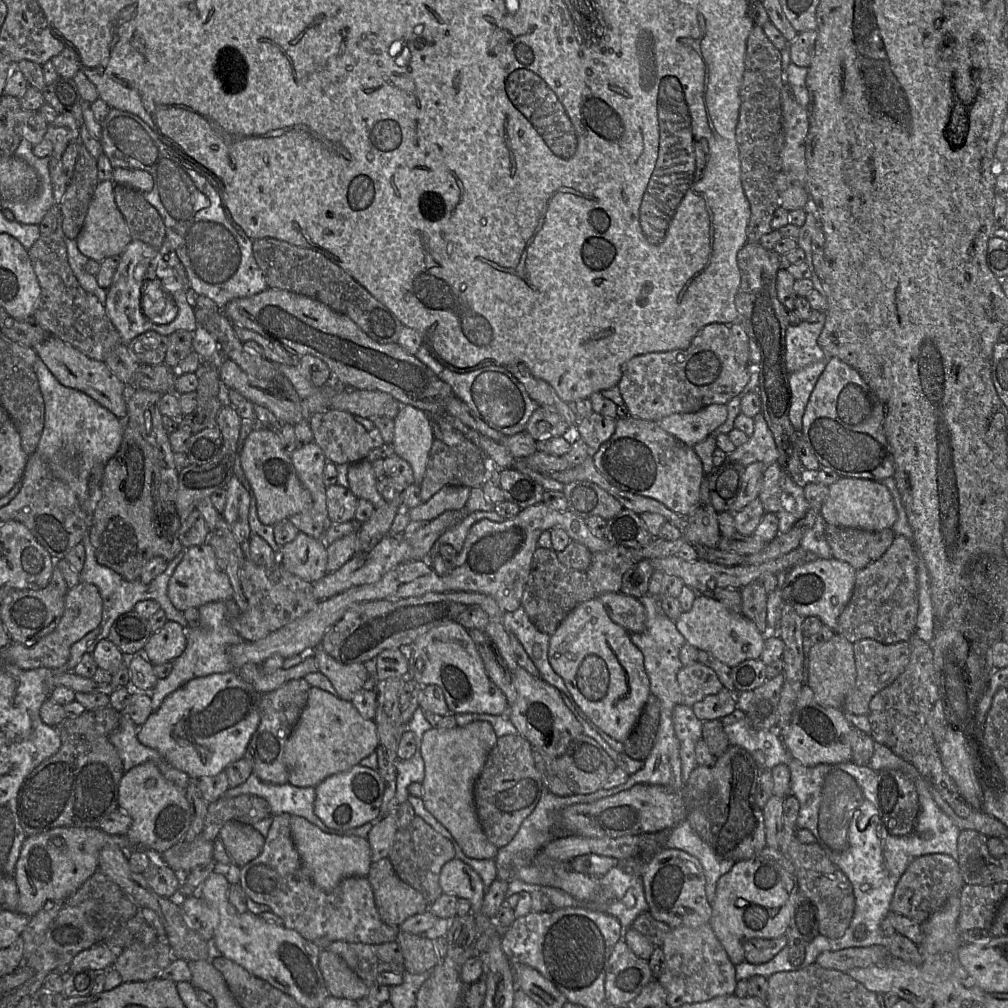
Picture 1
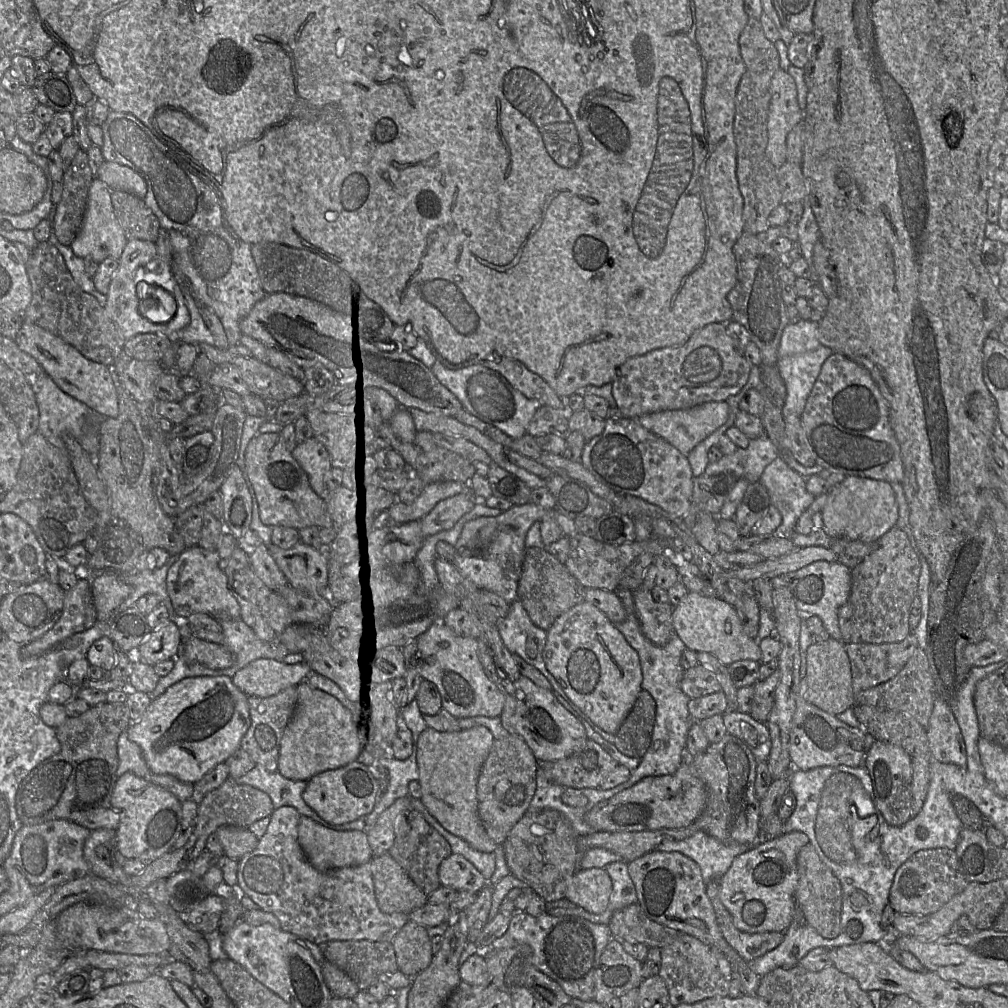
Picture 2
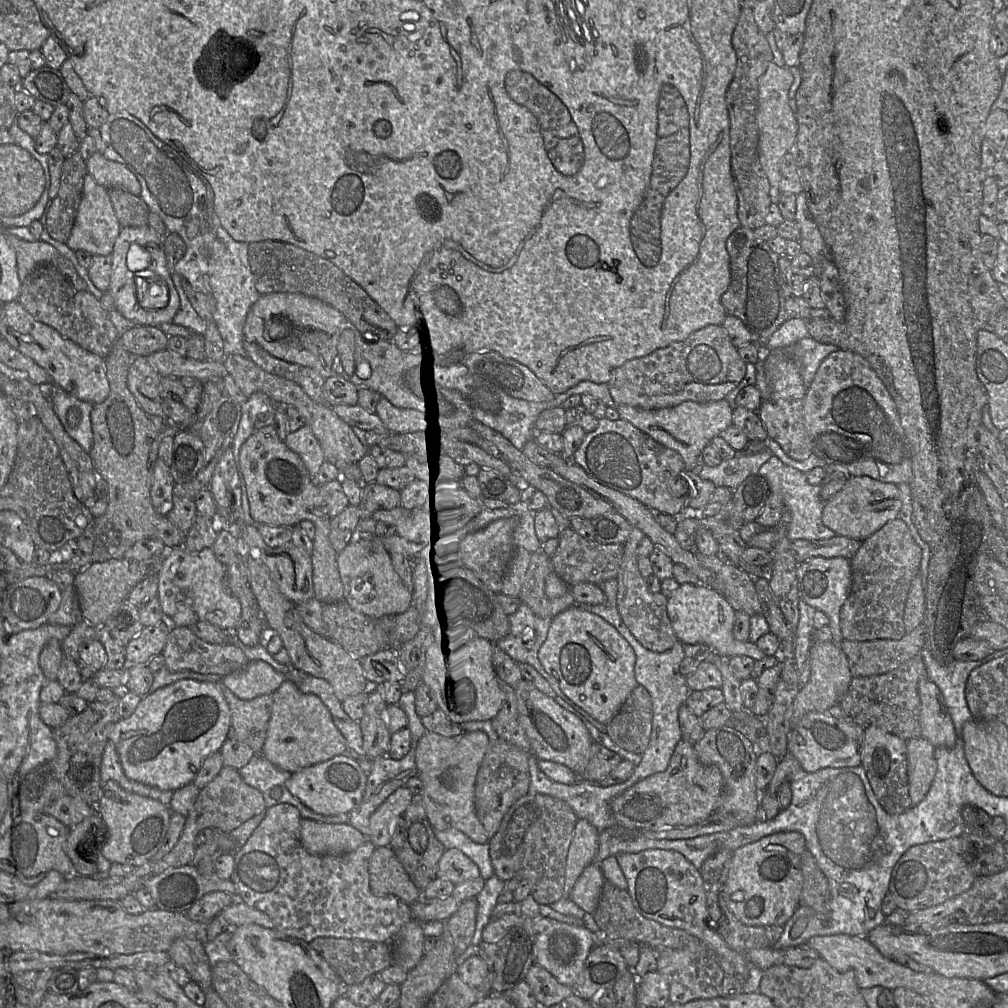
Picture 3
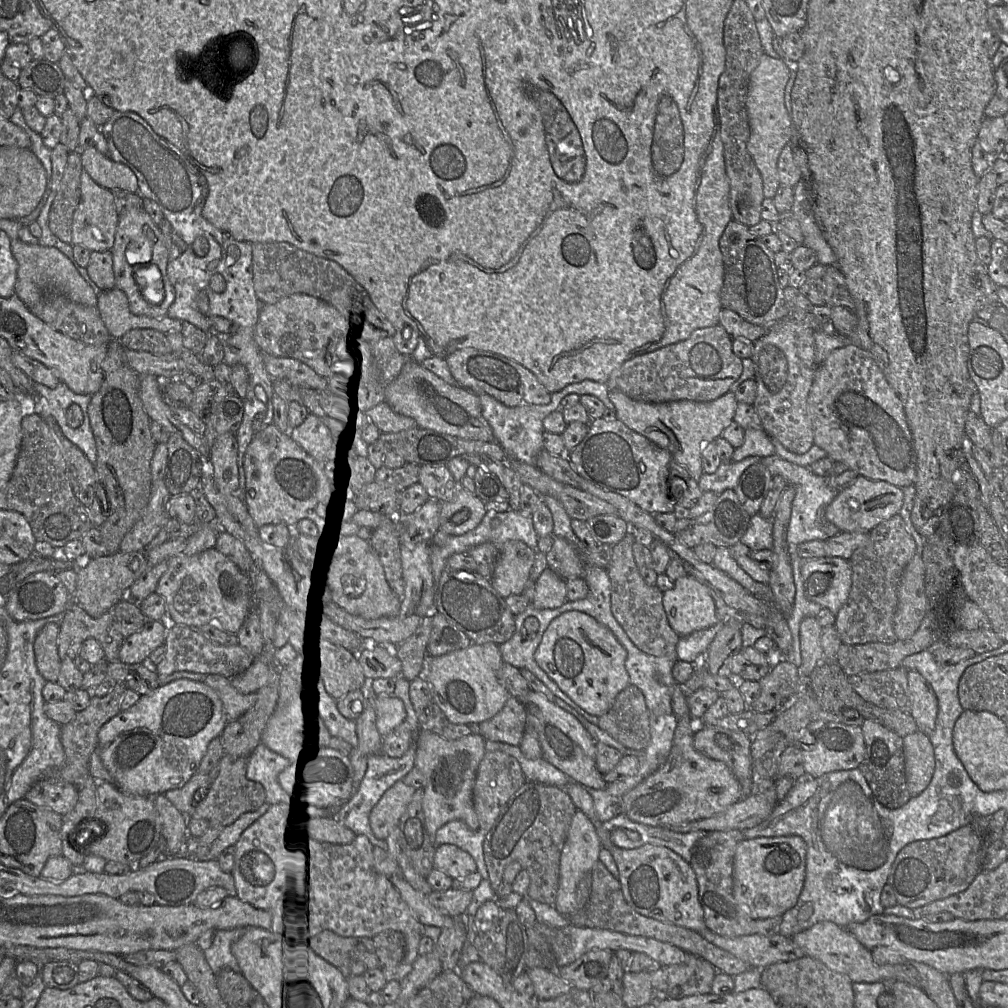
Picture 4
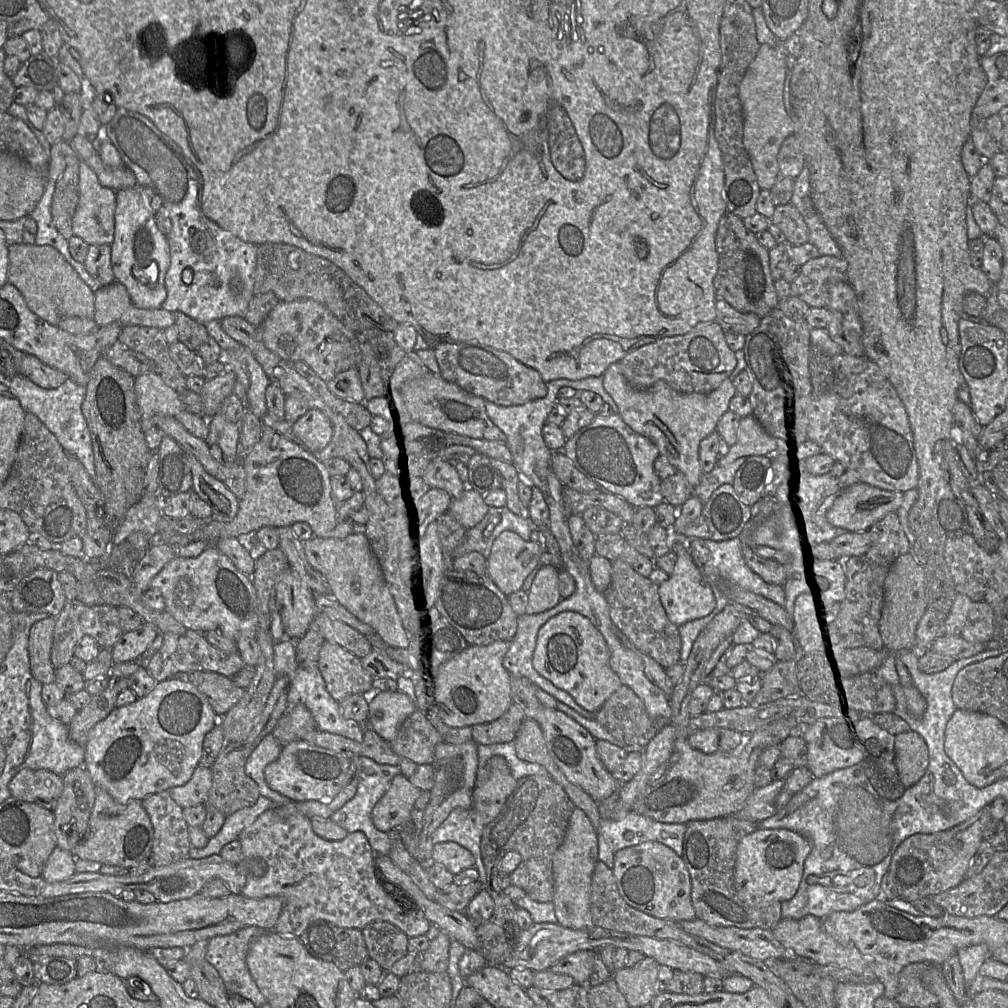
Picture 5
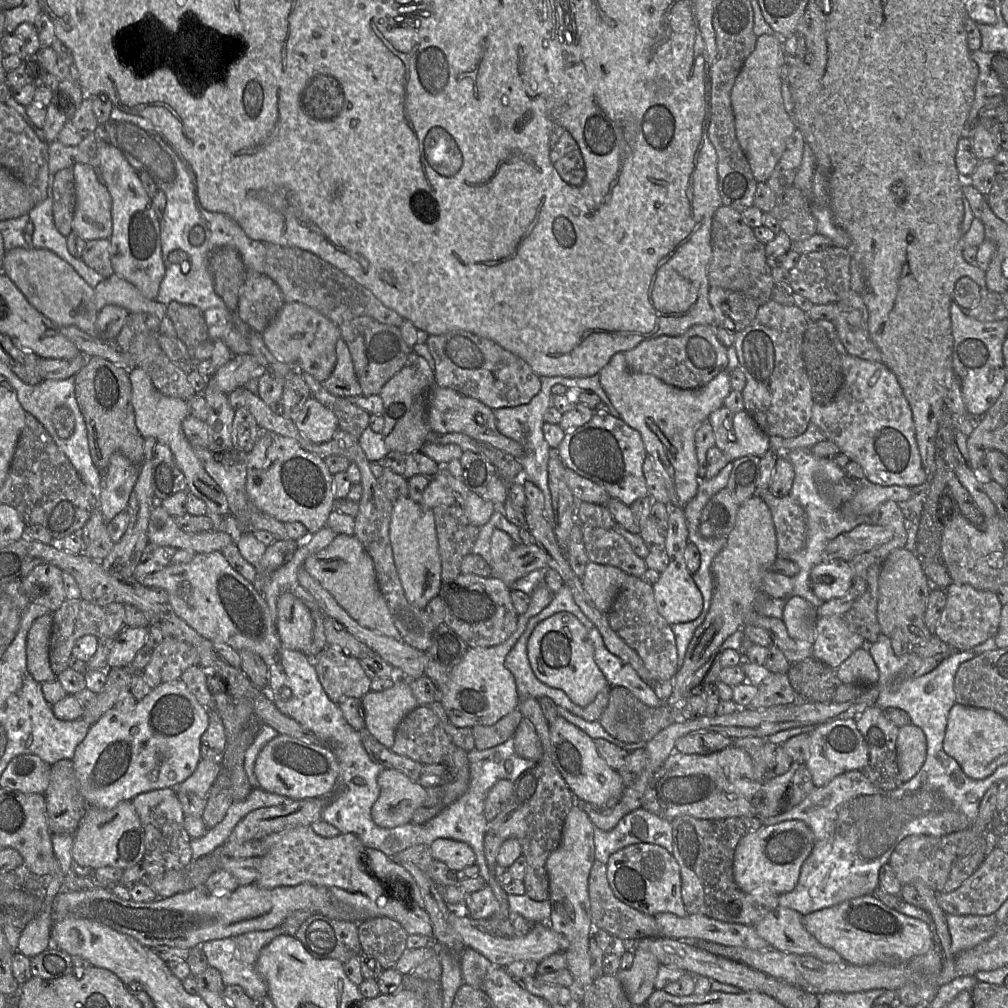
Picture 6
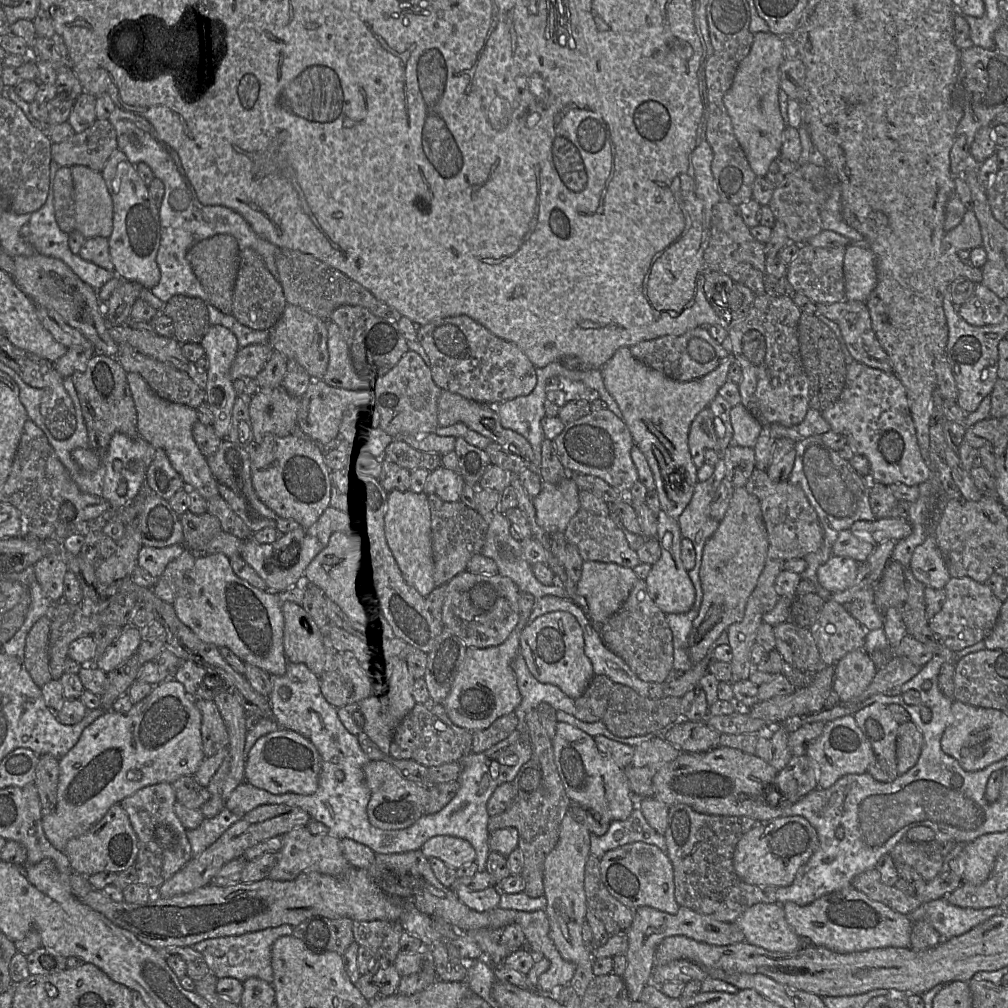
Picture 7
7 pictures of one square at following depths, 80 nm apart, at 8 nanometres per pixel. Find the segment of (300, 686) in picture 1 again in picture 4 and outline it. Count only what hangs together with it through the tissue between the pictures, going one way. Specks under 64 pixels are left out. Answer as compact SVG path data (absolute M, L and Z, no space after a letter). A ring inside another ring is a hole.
M206 675L202 682L212 688L220 698L226 722L238 719L256 701L256 693L240 693L232 686L230 678L222 675Z

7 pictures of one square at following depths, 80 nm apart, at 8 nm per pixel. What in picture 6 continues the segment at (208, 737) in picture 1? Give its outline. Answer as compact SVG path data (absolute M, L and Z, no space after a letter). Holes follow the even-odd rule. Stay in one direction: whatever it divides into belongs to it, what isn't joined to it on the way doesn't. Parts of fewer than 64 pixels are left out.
M180 678L154 686L148 695L137 701L135 706L128 711L120 711L116 708L108 710L98 721L89 727L85 738L80 744L78 744L73 758L71 759L75 776L79 783L80 792L88 803L88 806L109 810L122 801L131 801L135 796L143 792L162 788L172 788L184 782L194 773L199 761L201 760L200 739L207 729L208 724L209 710L196 700L195 696L188 690L186 684L180 680Z

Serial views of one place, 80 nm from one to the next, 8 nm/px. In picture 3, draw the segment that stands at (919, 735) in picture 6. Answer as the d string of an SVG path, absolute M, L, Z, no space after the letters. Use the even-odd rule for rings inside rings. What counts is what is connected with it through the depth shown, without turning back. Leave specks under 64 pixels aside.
M923 736L906 741L909 795L912 806L927 795L937 771L935 747Z

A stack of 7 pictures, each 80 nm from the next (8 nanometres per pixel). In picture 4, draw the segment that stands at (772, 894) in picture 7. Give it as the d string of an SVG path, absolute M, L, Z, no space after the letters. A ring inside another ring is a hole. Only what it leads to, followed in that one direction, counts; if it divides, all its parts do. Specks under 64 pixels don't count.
M738 829L707 832L693 847L690 866L695 872L698 884L699 902L704 913L704 921L709 930L728 938L760 934L779 934L782 917L752 919L737 904L733 895L733 862L735 850L744 839Z

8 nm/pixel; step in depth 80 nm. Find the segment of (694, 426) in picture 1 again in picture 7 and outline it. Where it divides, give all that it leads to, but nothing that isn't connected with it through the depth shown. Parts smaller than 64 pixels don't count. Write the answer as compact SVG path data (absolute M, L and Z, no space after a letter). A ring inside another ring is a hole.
M621 347L600 368L604 385L618 404L634 444L648 461L661 509L673 519L678 519L687 507L698 483L698 469L688 446L691 423L700 411L709 408L719 389L728 381L728 371L733 361L734 357L729 355L715 370L702 378L679 382L634 358L630 347ZM668 477L673 481L676 495L668 486Z

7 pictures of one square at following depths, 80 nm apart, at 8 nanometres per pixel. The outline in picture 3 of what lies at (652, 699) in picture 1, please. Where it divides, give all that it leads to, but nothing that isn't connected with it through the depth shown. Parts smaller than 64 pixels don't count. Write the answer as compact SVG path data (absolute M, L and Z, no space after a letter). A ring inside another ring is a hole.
M638 684L619 712L605 725L605 732L619 747L642 755L650 742L652 718L651 696Z

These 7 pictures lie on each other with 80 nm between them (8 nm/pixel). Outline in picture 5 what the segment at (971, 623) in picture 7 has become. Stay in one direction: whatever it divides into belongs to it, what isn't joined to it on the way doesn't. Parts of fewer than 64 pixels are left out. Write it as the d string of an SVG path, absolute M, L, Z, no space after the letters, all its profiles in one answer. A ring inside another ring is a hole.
M958 592L945 620L944 634L959 636L969 642L988 643L996 636L996 616L992 607L986 602L972 600Z

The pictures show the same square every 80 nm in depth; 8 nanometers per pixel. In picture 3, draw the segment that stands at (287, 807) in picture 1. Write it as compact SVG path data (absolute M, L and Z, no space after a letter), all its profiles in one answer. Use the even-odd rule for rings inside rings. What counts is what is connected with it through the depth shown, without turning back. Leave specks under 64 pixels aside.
M255 754L238 771L245 783L262 793L266 808L280 803L288 803L298 809L302 818L333 824L348 824L349 822L347 813L325 816L302 804L285 786L292 773L276 767L262 754Z

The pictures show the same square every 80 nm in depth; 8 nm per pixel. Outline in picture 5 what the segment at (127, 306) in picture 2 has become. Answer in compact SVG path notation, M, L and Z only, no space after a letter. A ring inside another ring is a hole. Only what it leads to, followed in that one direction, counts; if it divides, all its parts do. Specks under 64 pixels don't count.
M138 187L116 192L114 240L111 265L115 280L123 284L132 303L142 309L158 309L167 297L165 276L170 266L170 249L159 230L155 213L145 204Z

